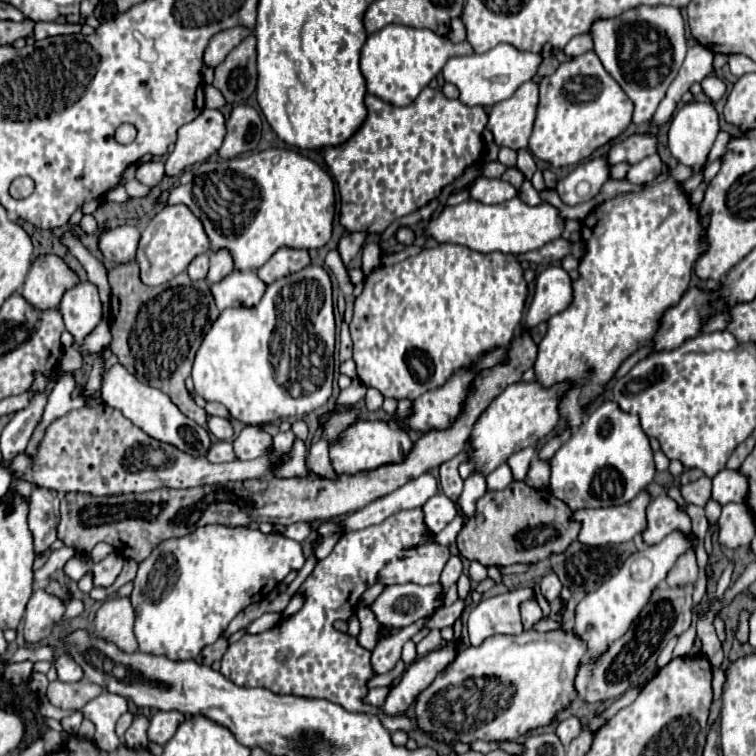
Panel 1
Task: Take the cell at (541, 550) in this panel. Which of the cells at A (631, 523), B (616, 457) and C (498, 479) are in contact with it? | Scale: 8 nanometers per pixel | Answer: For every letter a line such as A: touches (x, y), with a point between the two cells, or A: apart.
A: touches (579, 524)
B: touches (560, 499)
C: touches (500, 490)

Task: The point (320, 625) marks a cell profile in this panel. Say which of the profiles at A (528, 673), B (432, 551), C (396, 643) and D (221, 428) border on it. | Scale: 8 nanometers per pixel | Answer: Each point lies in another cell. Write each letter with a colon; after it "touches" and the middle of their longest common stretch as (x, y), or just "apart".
A: touches (415, 722)
B: touches (400, 557)
C: touches (371, 662)
D: apart

